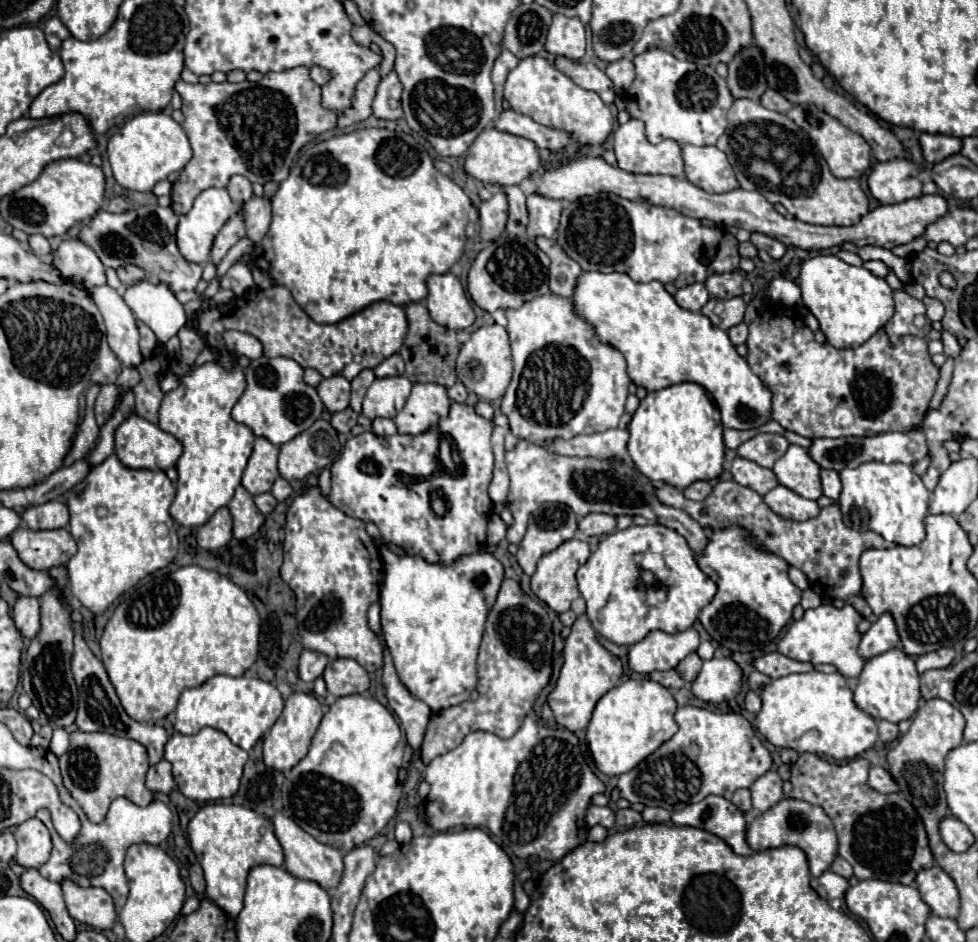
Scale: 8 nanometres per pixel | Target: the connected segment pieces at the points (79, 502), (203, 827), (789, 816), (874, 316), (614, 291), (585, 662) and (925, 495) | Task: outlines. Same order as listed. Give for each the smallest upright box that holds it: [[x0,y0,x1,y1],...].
[[68,454,178,614],[188,804,282,918],[746,796,836,876],[798,254,894,348],[574,272,772,430],[548,616,622,732],[840,462,930,546]]

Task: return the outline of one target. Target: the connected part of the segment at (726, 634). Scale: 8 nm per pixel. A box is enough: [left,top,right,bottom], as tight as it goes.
[696,524,802,652]

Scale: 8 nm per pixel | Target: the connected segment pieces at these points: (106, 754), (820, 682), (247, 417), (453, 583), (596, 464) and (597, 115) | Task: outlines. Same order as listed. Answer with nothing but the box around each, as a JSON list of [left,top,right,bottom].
[[60,732,154,822],[756,672,878,760],[232,358,322,446],[378,540,504,712],[506,440,706,552],[504,56,614,144]]

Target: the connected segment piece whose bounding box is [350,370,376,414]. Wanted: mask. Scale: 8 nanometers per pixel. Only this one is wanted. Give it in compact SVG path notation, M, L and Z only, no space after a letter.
M362 370L362 372L352 380L352 402L350 402L350 408L352 408L354 412L360 414L364 394L366 394L368 386L370 386L374 380L376 380L376 376L374 376L372 370Z

